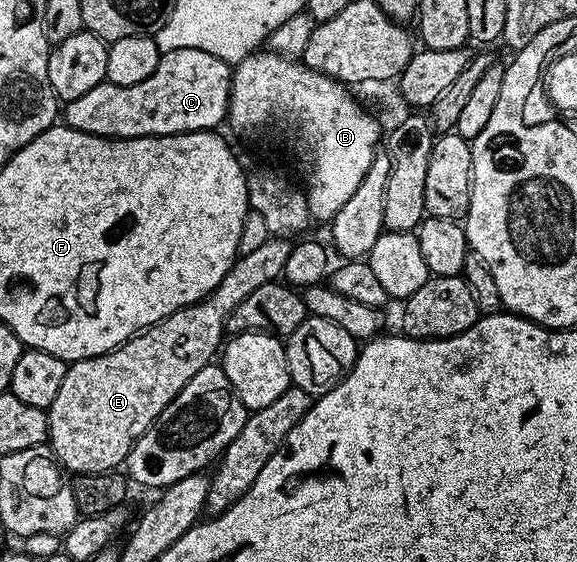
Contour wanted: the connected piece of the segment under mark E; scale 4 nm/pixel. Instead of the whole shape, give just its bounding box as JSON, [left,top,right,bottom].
[46,237,292,477]

